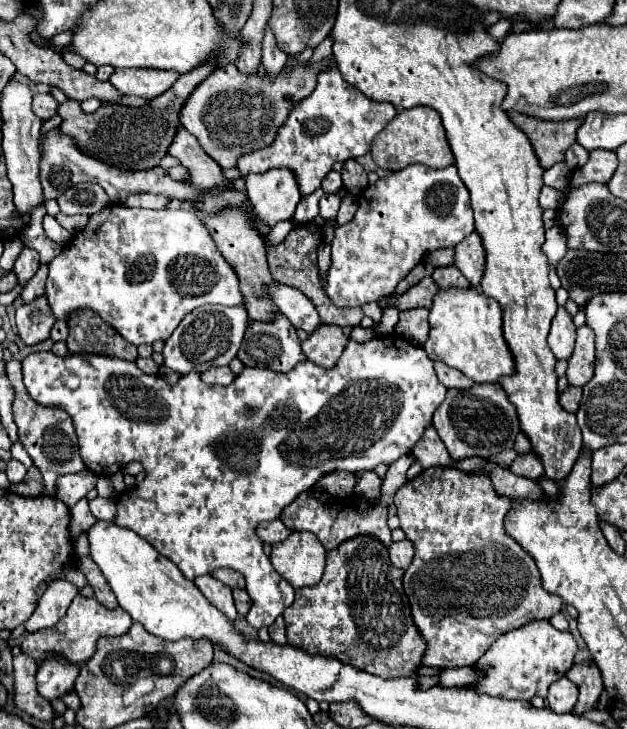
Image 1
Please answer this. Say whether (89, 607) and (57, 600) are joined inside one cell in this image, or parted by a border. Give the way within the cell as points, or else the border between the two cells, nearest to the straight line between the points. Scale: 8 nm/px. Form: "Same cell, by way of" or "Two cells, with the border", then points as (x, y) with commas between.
Two cells, with the border (30, 633), (53, 627), (67, 613), (71, 602), (73, 602), (78, 593)

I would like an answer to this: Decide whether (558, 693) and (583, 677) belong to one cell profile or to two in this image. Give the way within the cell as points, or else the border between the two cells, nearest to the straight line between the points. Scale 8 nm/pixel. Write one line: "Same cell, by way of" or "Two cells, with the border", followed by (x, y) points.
Two cells, with the border (566, 677), (579, 688), (577, 703), (570, 713)

